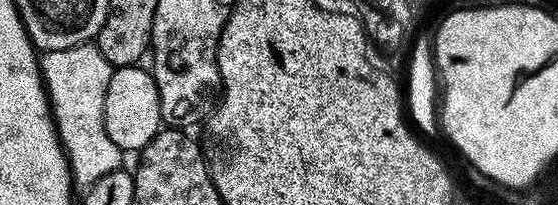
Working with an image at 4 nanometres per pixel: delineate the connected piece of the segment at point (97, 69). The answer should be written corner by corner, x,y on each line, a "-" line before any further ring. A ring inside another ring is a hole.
96,42
80,43
71,49
55,49
46,51
40,56
41,77
45,80
45,94
49,96
49,109
53,112
53,123
57,126
57,135
61,139
61,147
69,158
69,171
73,174
73,182
78,188
89,187
99,177
107,177
107,173
122,170
123,153
111,137
107,137
105,128
105,98
107,85
111,85
111,77
115,68
99,53

